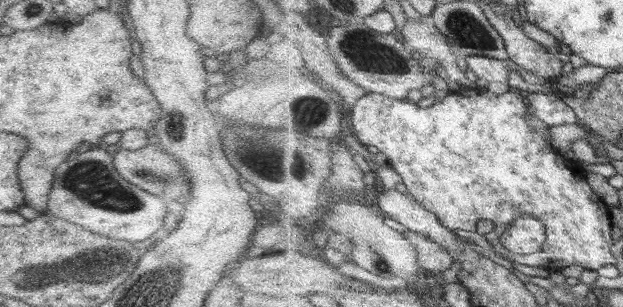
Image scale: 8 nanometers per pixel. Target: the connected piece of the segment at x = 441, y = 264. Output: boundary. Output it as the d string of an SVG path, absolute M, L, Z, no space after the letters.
M410 229L404 232L404 236L416 246L416 252L420 258L420 267L425 269L426 273L431 271L440 273L452 268L452 264L456 262L454 256L450 254L450 250L446 250L444 246L440 246L440 243L434 242L428 236Z

